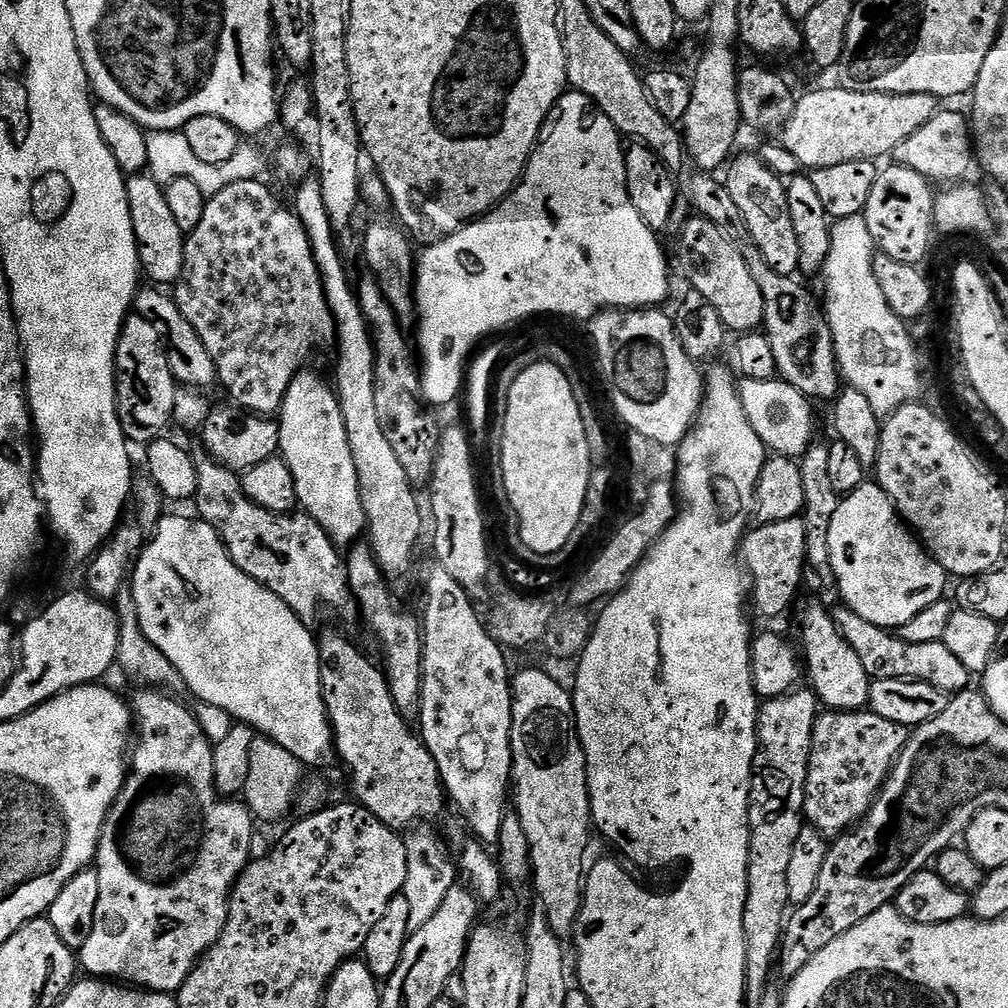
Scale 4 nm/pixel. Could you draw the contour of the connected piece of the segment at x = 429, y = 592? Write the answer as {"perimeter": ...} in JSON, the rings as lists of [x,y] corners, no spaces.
{"perimeter":[[[433,566],[424,580],[424,596],[428,601],[424,604],[424,616],[422,612],[422,631],[424,634],[424,661],[422,662],[422,698],[420,699],[420,715],[418,724],[424,727],[422,739],[434,762],[440,771],[440,782],[444,785],[447,799],[460,811],[462,819],[468,823],[468,828],[473,837],[485,846],[492,846],[500,839],[502,818],[510,804],[510,785],[512,783],[512,682],[510,671],[508,672],[508,660],[505,649],[501,648],[493,638],[491,631],[480,621],[476,608],[472,605],[473,597],[455,578],[442,567]]]}

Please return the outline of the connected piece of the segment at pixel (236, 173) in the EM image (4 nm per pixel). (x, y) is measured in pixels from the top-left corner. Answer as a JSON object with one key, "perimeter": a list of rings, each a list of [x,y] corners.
{"perimeter":[[[183,130],[175,132],[153,132],[148,137],[148,166],[147,171],[163,186],[174,178],[190,178],[198,190],[202,190],[205,198],[218,194],[218,190],[226,190],[226,186],[234,186],[234,182],[246,182],[257,179],[264,164],[260,161],[260,152],[256,148],[242,146],[226,162],[201,162],[190,150],[190,142],[186,142]]]}

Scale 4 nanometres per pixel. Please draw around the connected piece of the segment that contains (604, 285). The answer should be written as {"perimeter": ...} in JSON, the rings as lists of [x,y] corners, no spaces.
{"perimeter":[[[575,90],[565,91],[564,95],[560,97],[560,100],[552,109],[548,115],[547,120],[544,122],[544,127],[540,129],[540,138],[536,141],[535,148],[532,149],[532,156],[528,159],[528,165],[524,168],[524,174],[520,178],[519,184],[513,188],[512,192],[496,205],[491,212],[487,212],[485,216],[480,216],[477,220],[472,220],[463,228],[459,228],[454,234],[450,234],[444,240],[437,240],[436,243],[427,245],[423,249],[424,253],[419,253],[416,256],[416,286],[414,289],[414,312],[418,317],[420,316],[420,348],[418,344],[418,371],[420,374],[420,391],[423,399],[427,401],[429,405],[432,404],[448,404],[456,395],[461,395],[462,389],[466,384],[466,365],[469,363],[470,357],[485,343],[483,342],[487,336],[492,336],[495,332],[500,332],[503,328],[508,328],[511,324],[516,324],[519,320],[528,320],[531,316],[569,316],[572,320],[581,320],[581,322],[587,322],[592,319],[593,316],[603,312],[605,310],[623,310],[625,308],[655,308],[663,305],[663,300],[668,296],[668,264],[670,268],[670,260],[664,257],[664,248],[660,245],[661,237],[654,231],[650,230],[650,226],[646,226],[646,222],[642,222],[642,217],[638,215],[638,210],[634,210],[634,202],[630,202],[630,194],[626,190],[626,166],[624,165],[624,153],[626,151],[625,145],[622,143],[622,137],[619,132],[616,131],[614,122],[610,122],[610,118],[606,118],[606,114],[602,114],[602,110],[595,102],[590,98],[586,98],[586,94],[577,92]]]}

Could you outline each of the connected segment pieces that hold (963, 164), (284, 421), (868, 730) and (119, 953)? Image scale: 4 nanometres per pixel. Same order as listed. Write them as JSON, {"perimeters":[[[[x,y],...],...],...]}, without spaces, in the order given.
{"perimeters":[[[[952,110],[937,111],[926,125],[895,148],[892,158],[899,167],[914,169],[916,173],[935,183],[953,184],[963,181],[971,164],[974,164],[974,145],[971,141],[969,119]]],[[[302,370],[290,382],[280,403],[278,423],[280,426],[279,455],[290,466],[290,474],[294,476],[294,490],[296,491],[297,505],[326,534],[337,546],[352,546],[357,543],[359,536],[366,532],[366,521],[362,510],[362,498],[358,494],[358,473],[354,471],[354,458],[350,454],[350,442],[346,442],[346,422],[342,422],[340,399],[337,398],[333,385],[328,384],[316,372]]],[[[869,710],[821,711],[812,731],[804,795],[805,821],[826,838],[853,831],[872,809],[876,795],[892,773],[892,765],[900,757],[909,735],[907,727],[886,721]]],[[[136,690],[130,696],[130,707],[132,710],[132,718],[134,721],[134,747],[130,752],[130,771],[127,773],[122,790],[116,795],[115,802],[110,806],[107,818],[104,819],[104,825],[100,831],[98,838],[98,846],[96,847],[96,858],[94,861],[94,871],[98,874],[98,906],[94,909],[94,930],[90,930],[90,938],[86,938],[86,946],[78,949],[78,964],[81,969],[84,968],[89,977],[92,978],[107,978],[112,982],[123,982],[128,986],[139,986],[141,989],[149,992],[166,992],[169,994],[179,993],[180,987],[186,982],[186,978],[196,969],[197,962],[200,961],[214,946],[214,942],[218,942],[218,938],[222,934],[222,930],[228,921],[228,897],[232,894],[232,887],[236,885],[236,879],[240,877],[240,873],[250,863],[252,852],[252,824],[254,825],[254,817],[243,803],[237,802],[232,798],[222,798],[220,793],[216,790],[216,783],[214,782],[214,754],[212,753],[212,744],[206,738],[206,734],[202,730],[202,726],[198,726],[198,722],[194,718],[191,707],[186,703],[181,702],[177,697],[171,694],[165,694],[159,690]]]]}

